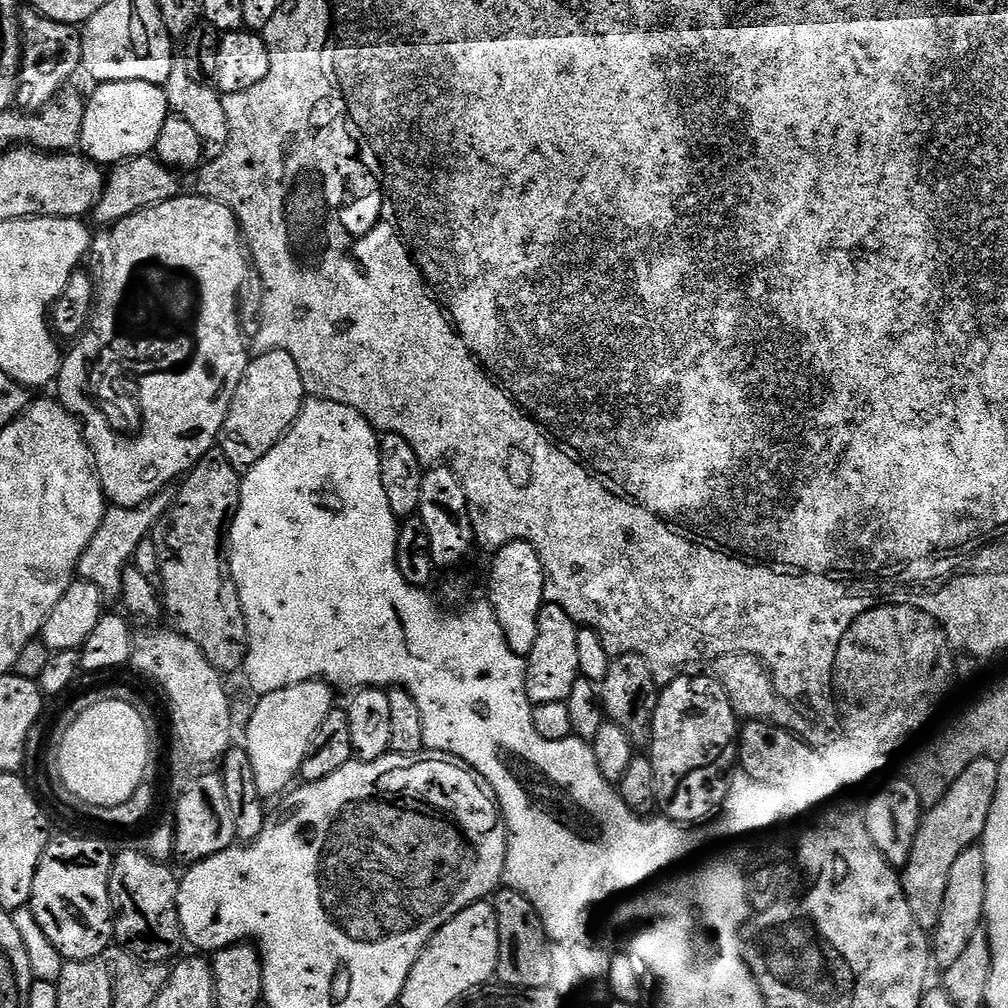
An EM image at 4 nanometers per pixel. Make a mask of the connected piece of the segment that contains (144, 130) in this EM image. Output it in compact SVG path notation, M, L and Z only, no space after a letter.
M110 80L97 83L95 87L84 108L80 135L83 151L102 166L115 166L136 156L149 155L170 114L167 91L159 84L137 80Z

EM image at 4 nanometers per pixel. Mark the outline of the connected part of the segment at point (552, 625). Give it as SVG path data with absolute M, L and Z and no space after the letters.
M545 602L538 614L538 638L534 650L526 658L524 681L526 694L533 705L542 702L567 701L580 674L578 666L578 634L580 628L560 604Z

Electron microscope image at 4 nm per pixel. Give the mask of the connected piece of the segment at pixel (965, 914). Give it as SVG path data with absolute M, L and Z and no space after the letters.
M973 846L965 850L958 862L954 862L954 870L950 870L950 882L944 895L944 907L939 909L940 921L934 932L934 960L941 969L948 969L966 954L970 942L981 935L986 924L986 894L988 893L988 866L983 847Z

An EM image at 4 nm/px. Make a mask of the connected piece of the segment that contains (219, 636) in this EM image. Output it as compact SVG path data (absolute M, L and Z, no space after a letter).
M209 454L196 463L196 467L183 477L180 493L175 493L172 507L163 521L162 539L162 600L176 615L179 631L190 637L208 655L208 661L222 674L240 672L248 659L248 623L242 606L238 586L232 577L232 562L226 551L230 525L240 509L240 481L242 472L227 455Z

